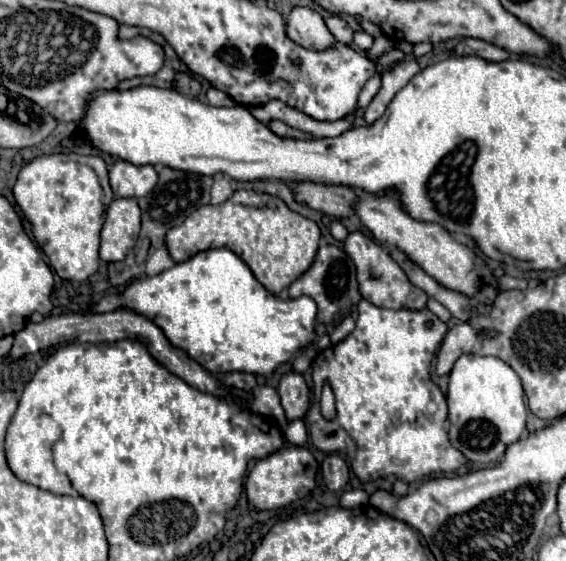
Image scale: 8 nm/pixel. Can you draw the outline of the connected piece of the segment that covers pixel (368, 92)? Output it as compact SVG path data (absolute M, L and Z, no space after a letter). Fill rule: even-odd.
M380 74L372 76L372 78L364 84L364 88L362 88L362 92L360 92L360 98L358 98L358 104L362 104L362 108L358 108L358 112L356 112L358 116L364 112L364 108L370 104L370 100L376 96L378 88L380 88Z

